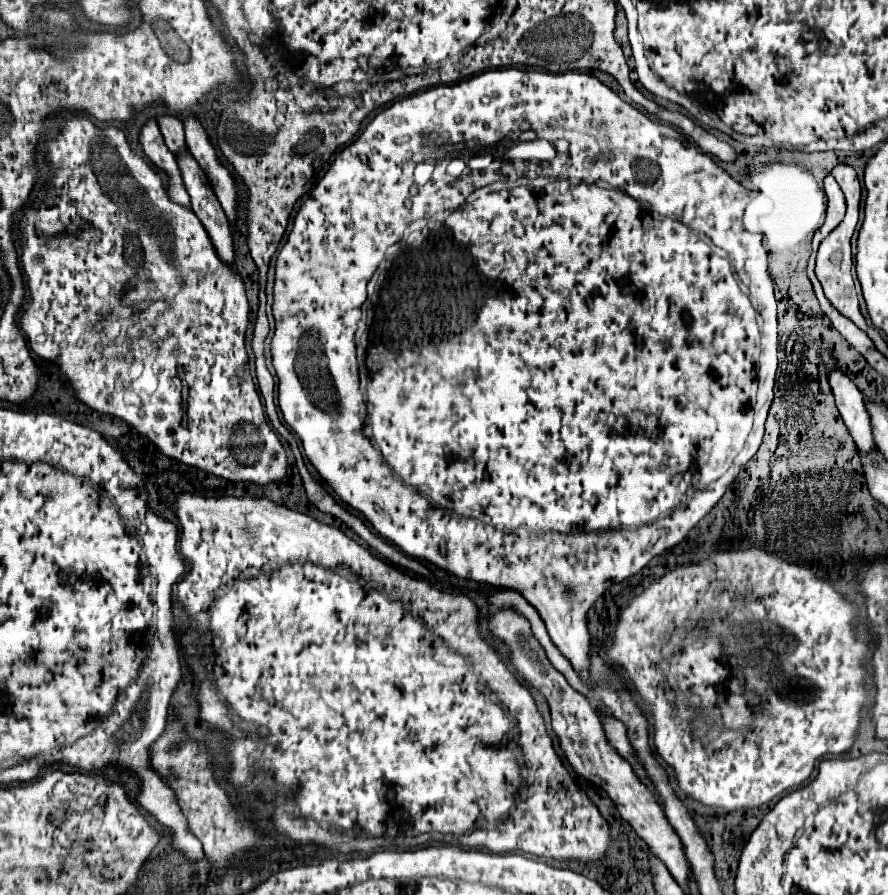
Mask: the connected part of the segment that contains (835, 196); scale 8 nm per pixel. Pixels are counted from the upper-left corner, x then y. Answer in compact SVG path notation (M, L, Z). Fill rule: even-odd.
M831 174L825 178L825 192L827 192L827 198L829 198L829 202L827 202L827 218L825 218L825 224L813 236L813 254L817 252L821 240L833 228L837 228L839 222L843 220L843 216L845 216L845 196L843 196L839 184L835 182L835 178Z

